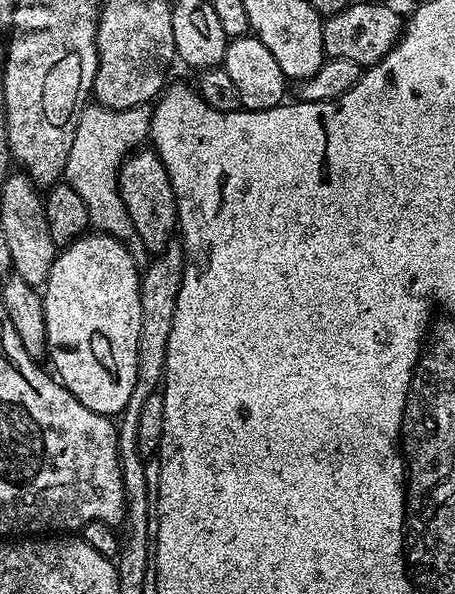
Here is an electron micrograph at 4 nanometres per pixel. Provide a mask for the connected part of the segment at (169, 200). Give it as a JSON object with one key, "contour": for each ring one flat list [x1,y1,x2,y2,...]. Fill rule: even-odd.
{"contour":[[144,147,135,153,129,153,127,159,120,164,120,194,134,223,134,231,142,239,149,254,161,253,173,244,174,234,178,229,176,196,162,159,151,148]]}

